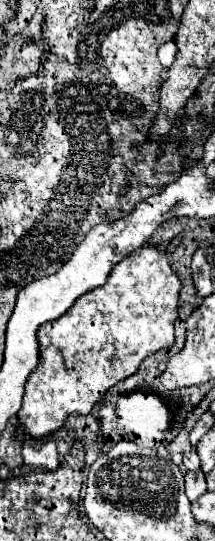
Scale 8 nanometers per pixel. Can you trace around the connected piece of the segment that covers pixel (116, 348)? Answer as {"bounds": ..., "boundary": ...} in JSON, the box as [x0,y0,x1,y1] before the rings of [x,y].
{"bounds":[16,246,182,438],"boundary":[[[154,246],[140,248],[136,254],[132,254],[132,258],[120,262],[112,270],[104,286],[84,294],[84,298],[80,298],[80,302],[76,302],[76,306],[72,306],[72,310],[62,314],[58,320],[40,326],[37,332],[39,362],[36,372],[28,378],[26,384],[24,404],[18,412],[16,434],[42,438],[50,432],[56,432],[70,414],[88,414],[94,404],[102,400],[106,390],[116,382],[132,376],[146,356],[162,348],[170,348],[174,344],[174,322],[178,318],[180,288],[182,284],[176,272],[170,268],[166,254],[158,252]]]}

